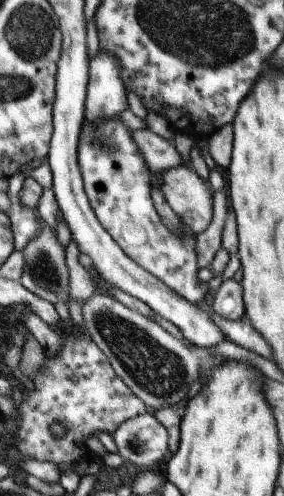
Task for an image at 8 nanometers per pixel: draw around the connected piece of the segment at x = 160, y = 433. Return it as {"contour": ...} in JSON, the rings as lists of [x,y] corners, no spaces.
{"contour":[[[153,411],[123,423],[112,436],[118,453],[140,470],[152,469],[168,453],[168,432]]]}

